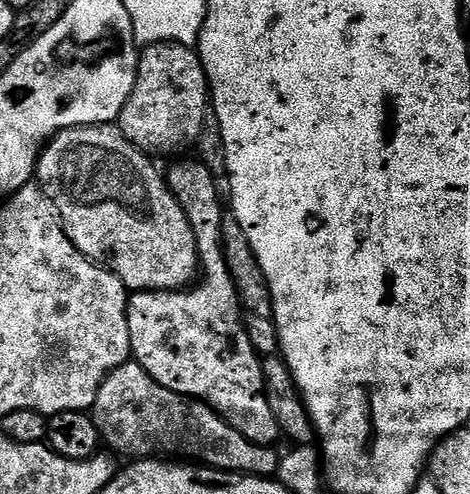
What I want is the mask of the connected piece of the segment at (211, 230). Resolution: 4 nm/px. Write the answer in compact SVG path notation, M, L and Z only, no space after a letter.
M200 159L181 161L167 169L169 189L175 199L183 207L187 219L191 223L191 231L195 231L197 254L201 260L199 280L192 287L184 289L154 289L137 291L129 298L127 307L127 327L131 331L131 357L138 365L155 379L167 391L175 391L194 401L201 401L227 422L235 431L239 431L251 443L256 445L276 446L281 437L279 423L275 423L275 415L271 415L271 406L267 404L265 394L265 370L262 358L251 347L251 339L245 330L243 310L237 300L237 288L229 274L225 262L225 252L221 246L221 224L227 216L227 209L221 206L223 193L217 190L218 178Z

